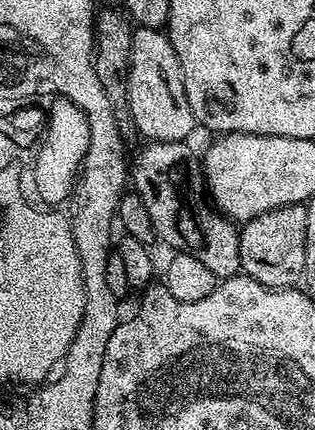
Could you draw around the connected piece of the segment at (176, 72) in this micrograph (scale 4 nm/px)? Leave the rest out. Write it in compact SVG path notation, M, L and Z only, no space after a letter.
M161 28L133 29L130 69L126 75L126 104L130 108L133 127L147 141L186 142L190 131L196 128L192 106L188 106L188 94L184 94L184 78L180 74L180 62L169 35Z

